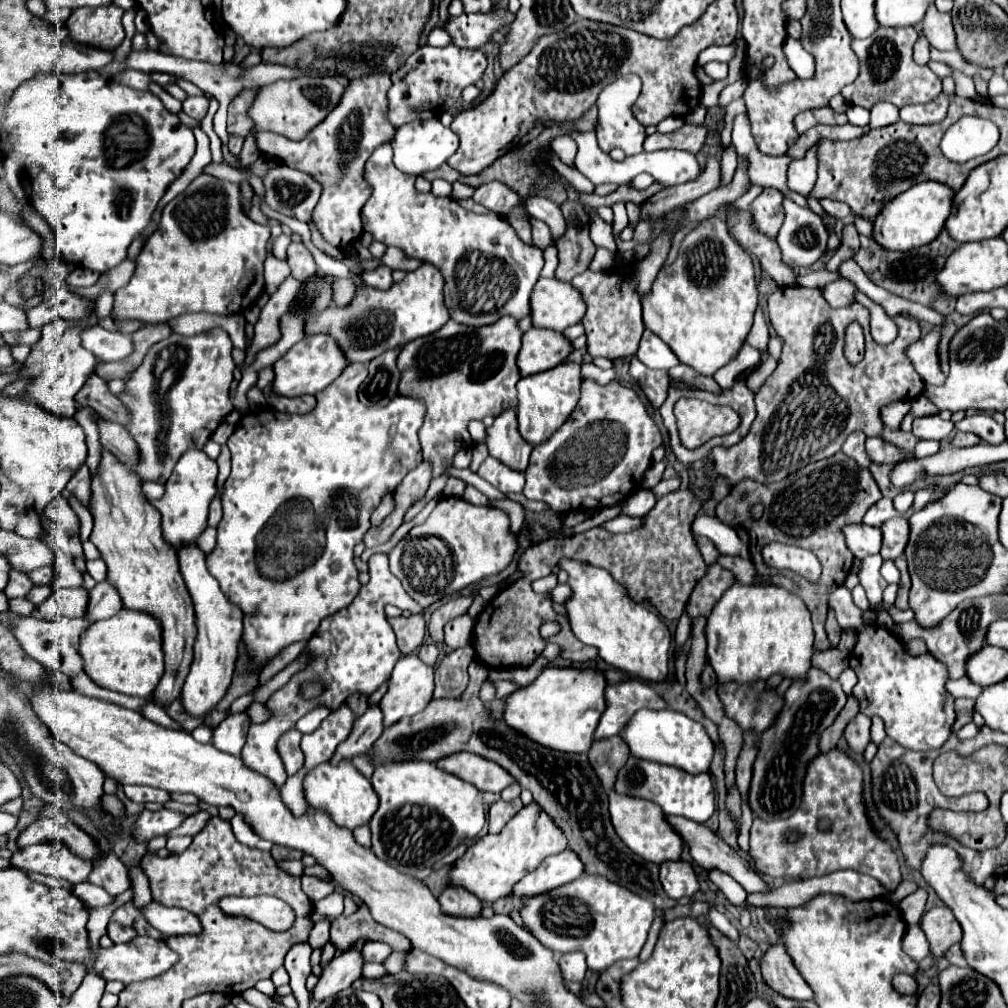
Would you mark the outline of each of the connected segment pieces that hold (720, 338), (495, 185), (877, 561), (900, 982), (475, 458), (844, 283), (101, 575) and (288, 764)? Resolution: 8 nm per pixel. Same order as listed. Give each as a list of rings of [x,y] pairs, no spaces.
[[[711,217],[683,239],[675,263],[659,271],[651,293],[641,299],[643,323],[671,347],[683,365],[713,377],[745,345],[757,297],[759,291],[749,253],[731,239],[727,225],[719,217]]]
[[[491,181],[491,183],[485,183],[479,189],[475,189],[473,201],[489,207],[491,211],[495,211],[499,215],[507,215],[507,211],[511,207],[521,203],[521,197],[515,191],[511,191],[507,185],[499,183],[499,181]]]
[[[879,553],[867,556],[863,561],[859,561],[859,579],[861,579],[861,585],[867,591],[867,599],[871,603],[871,609],[877,607],[883,601],[881,593],[887,585],[887,581],[879,573],[882,564],[883,559]]]
[[[897,975],[893,979],[893,987],[899,991],[899,993],[917,993],[917,981],[909,975]]]
[[[484,443],[478,444],[473,448],[472,462],[471,462],[471,465],[470,465],[470,469],[473,472],[477,472],[477,468],[480,467],[480,464],[484,461],[486,456],[489,455],[489,452],[486,448],[487,447]]]
[[[839,279],[839,281],[833,281],[823,287],[823,297],[831,307],[845,307],[845,305],[853,303],[855,289],[857,287],[851,281]]]
[[[87,559],[87,573],[95,579],[95,581],[103,581],[107,577],[107,567],[105,561],[99,559]]]
[[[291,729],[277,743],[279,755],[283,759],[283,765],[289,777],[295,775],[303,767],[303,751],[299,747],[299,741],[301,741],[301,733],[297,729]]]

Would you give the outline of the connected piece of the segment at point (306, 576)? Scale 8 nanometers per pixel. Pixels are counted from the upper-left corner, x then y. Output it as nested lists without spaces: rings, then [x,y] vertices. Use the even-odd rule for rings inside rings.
[[[351,363],[343,369],[343,373],[323,391],[319,391],[317,397],[317,407],[311,415],[279,415],[279,411],[273,409],[261,409],[261,411],[251,411],[245,415],[235,433],[229,437],[227,447],[233,457],[233,469],[231,475],[225,481],[223,487],[223,519],[217,525],[217,545],[211,553],[207,553],[207,569],[209,573],[219,581],[221,591],[225,597],[237,605],[243,611],[243,643],[247,647],[247,655],[253,661],[253,665],[265,667],[271,659],[275,659],[285,647],[297,643],[297,641],[307,641],[311,635],[317,631],[319,623],[323,617],[333,615],[335,611],[349,607],[355,595],[359,593],[361,583],[357,581],[357,567],[353,563],[353,547],[363,539],[365,531],[371,527],[369,525],[369,515],[373,509],[381,503],[383,495],[395,491],[395,487],[401,483],[401,479],[407,475],[407,471],[415,469],[423,459],[421,459],[421,445],[417,439],[417,431],[423,423],[425,417],[425,407],[423,403],[407,397],[397,397],[392,399],[387,407],[381,409],[373,406],[367,407],[358,399],[359,386],[367,377],[367,367],[363,363]]]

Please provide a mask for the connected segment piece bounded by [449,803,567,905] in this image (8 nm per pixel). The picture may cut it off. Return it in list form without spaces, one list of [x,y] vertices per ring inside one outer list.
[[[529,803],[501,829],[501,833],[487,833],[467,847],[467,851],[453,863],[449,871],[449,885],[465,887],[469,893],[481,899],[481,903],[491,905],[497,899],[511,895],[517,881],[537,869],[545,857],[561,853],[565,847],[567,841],[563,839],[559,827],[551,823],[551,817],[547,817],[537,803]]]

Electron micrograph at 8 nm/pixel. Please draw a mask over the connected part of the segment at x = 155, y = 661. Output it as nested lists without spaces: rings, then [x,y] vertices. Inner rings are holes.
[[[121,609],[111,619],[95,621],[81,635],[79,653],[85,661],[85,673],[99,685],[133,697],[149,697],[163,677],[161,621],[145,611]]]

